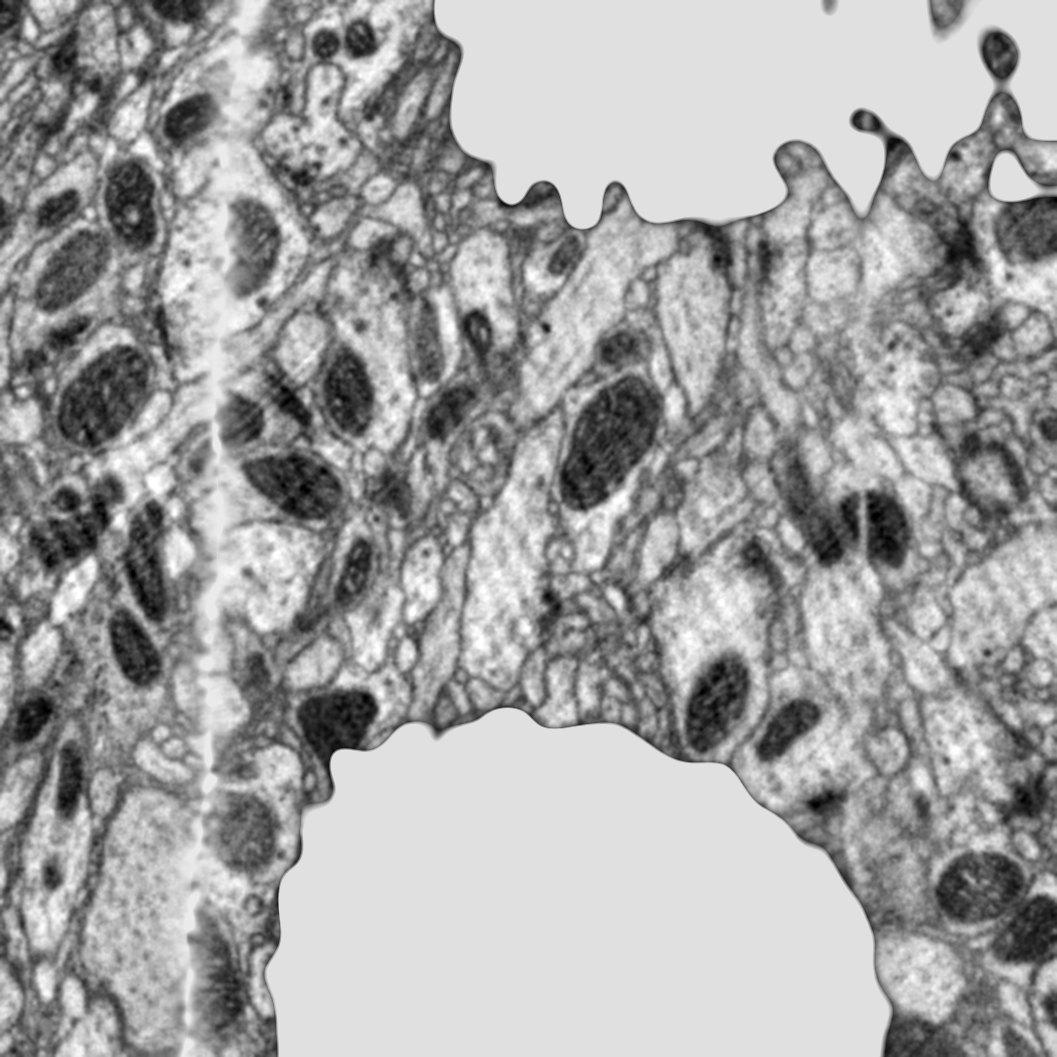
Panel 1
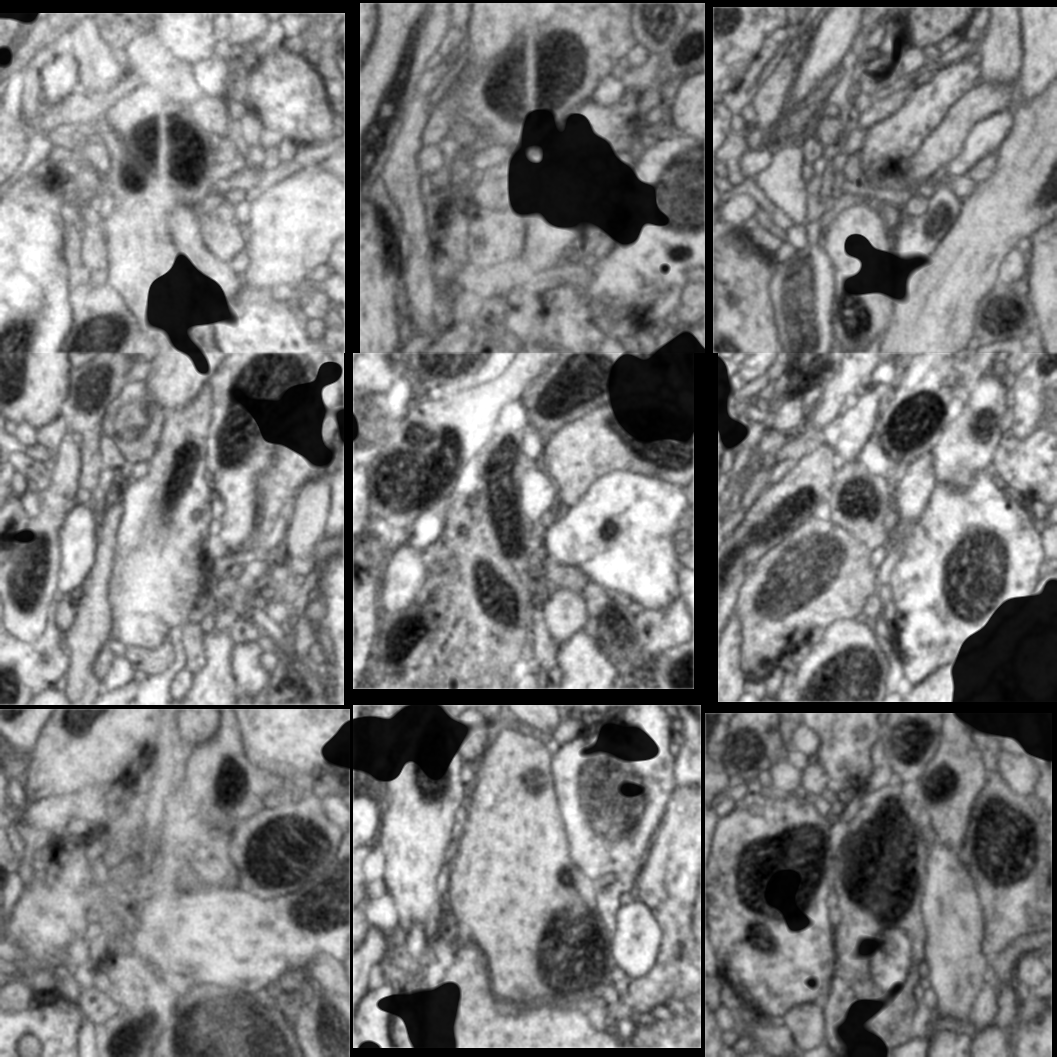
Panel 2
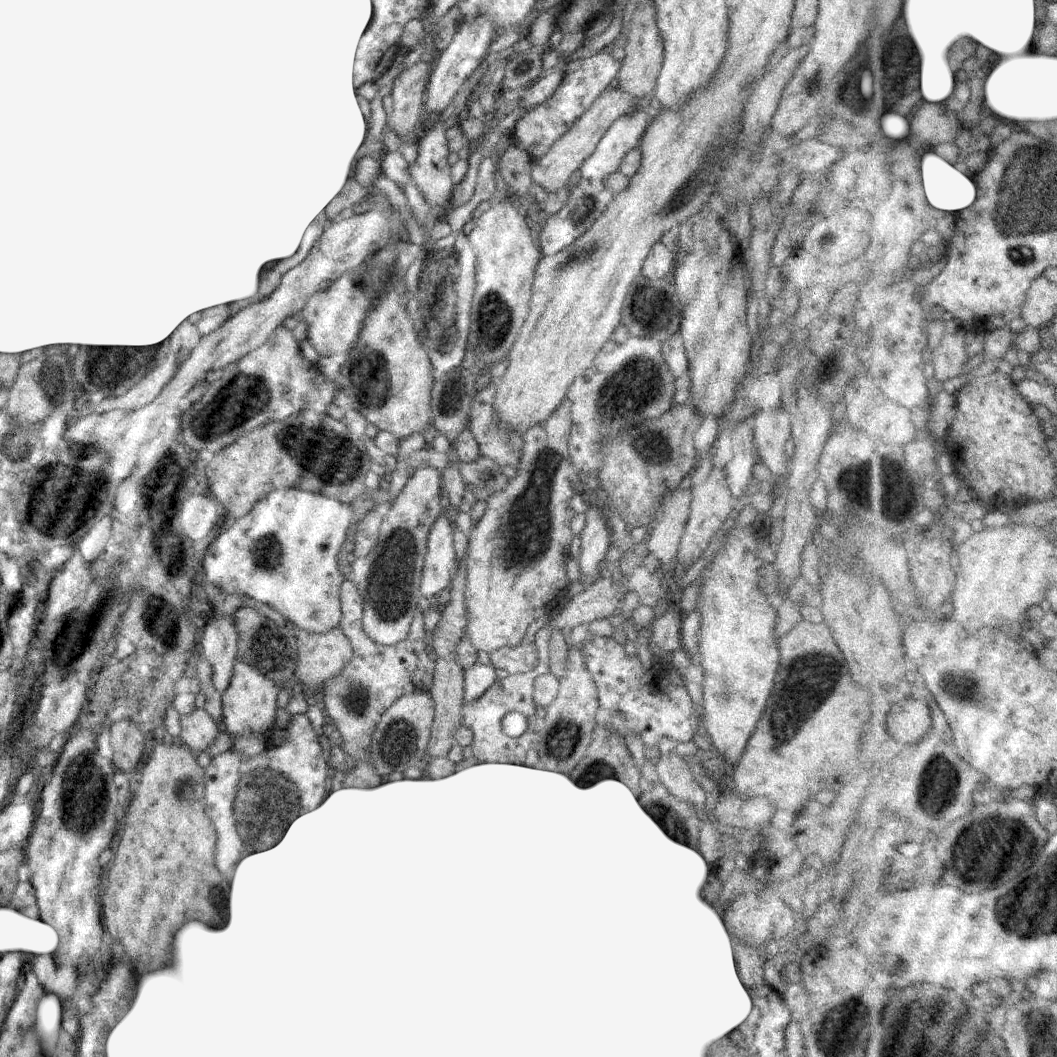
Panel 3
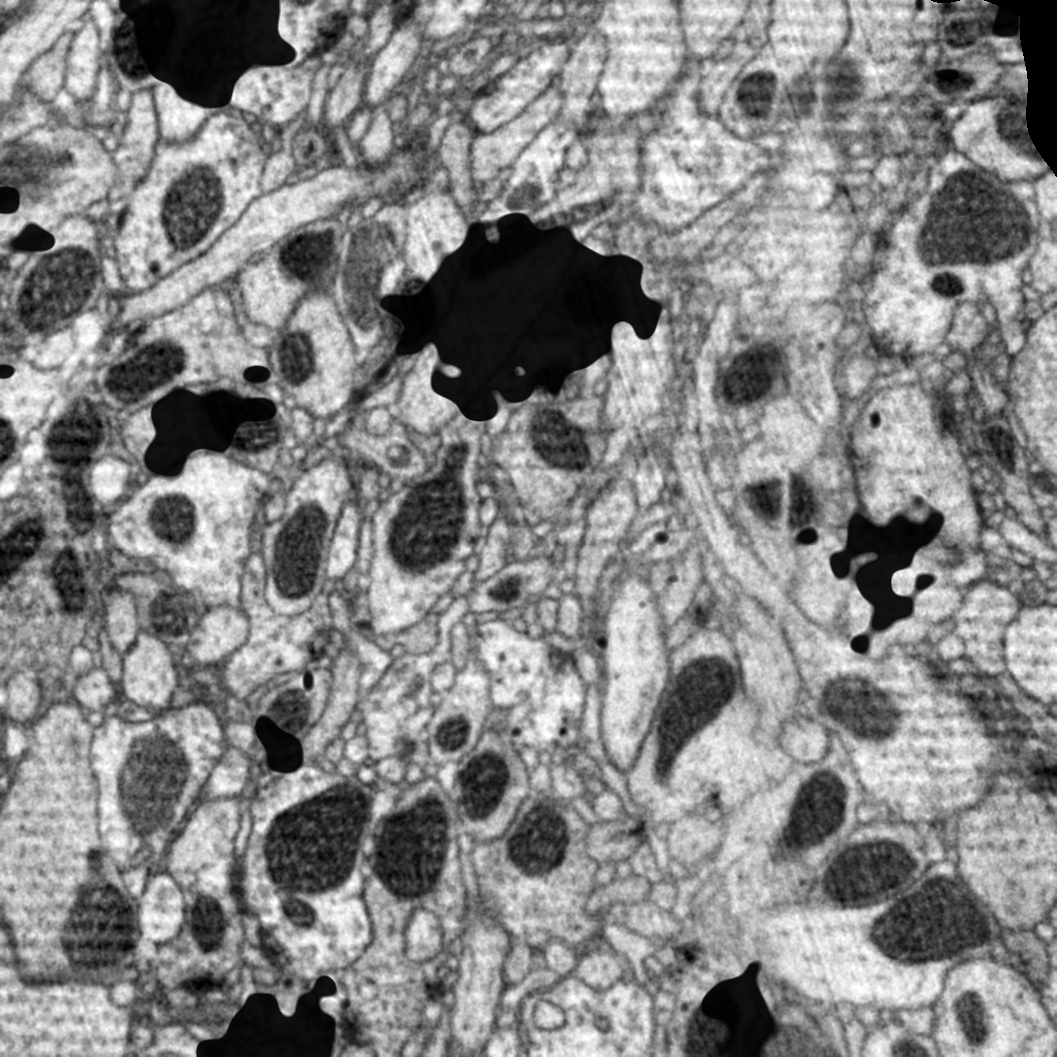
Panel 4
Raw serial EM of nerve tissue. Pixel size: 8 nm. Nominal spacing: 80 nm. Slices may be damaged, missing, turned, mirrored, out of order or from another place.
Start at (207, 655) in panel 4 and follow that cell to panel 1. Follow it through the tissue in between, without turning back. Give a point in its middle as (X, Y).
(316, 667)

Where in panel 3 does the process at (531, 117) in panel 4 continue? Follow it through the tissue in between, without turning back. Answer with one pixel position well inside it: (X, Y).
(562, 162)

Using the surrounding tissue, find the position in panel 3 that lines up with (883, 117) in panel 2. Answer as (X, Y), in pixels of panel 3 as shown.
(523, 110)

